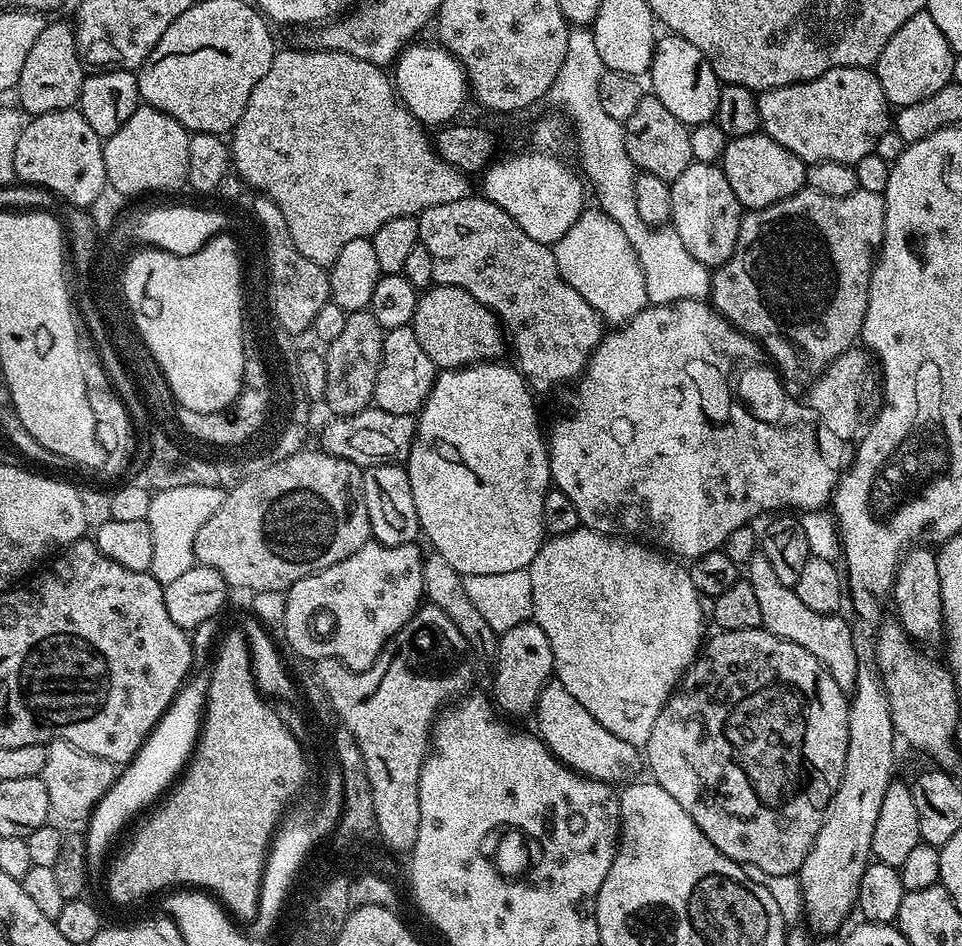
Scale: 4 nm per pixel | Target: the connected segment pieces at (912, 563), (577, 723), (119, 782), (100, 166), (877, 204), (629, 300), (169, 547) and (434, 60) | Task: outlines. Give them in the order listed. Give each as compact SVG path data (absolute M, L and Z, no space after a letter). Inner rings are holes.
M913 546L904 554L896 580L892 584L891 599L896 599L895 619L904 627L912 641L920 646L936 644L945 639L944 611L940 597L940 579L936 552L928 546Z
M553 678L544 685L536 699L535 716L535 731L540 739L568 768L613 786L623 785L629 778L635 777L632 775L636 772L637 745L622 742L622 738L610 734L610 730L606 730L606 726L602 726L598 718L594 718L594 714L577 701L560 680Z
M204 671L195 676L196 673L177 692L176 699L157 722L155 730L148 735L136 757L123 765L112 789L97 802L95 810L88 817L86 845L89 869L96 870L104 859L109 859L108 847L111 846L112 839L127 826L128 819L138 815L147 804L155 805L183 773L196 746L208 694L209 673Z
M75 107L33 116L21 127L20 137L14 146L14 177L21 184L36 184L39 188L46 189L53 197L61 201L64 199L66 203L73 204L76 208L88 210L108 184L102 137L94 134L90 122L86 122L84 115Z
M805 187L792 196L782 198L765 208L753 208L740 221L738 242L734 246L734 254L721 268L715 269L710 276L710 304L725 317L738 331L751 338L758 336L785 336L796 343L796 348L812 364L826 366L834 358L842 355L846 349L853 347L861 339L868 305L868 283L872 280L872 270L876 262L880 246L884 242L884 197L878 192L862 192L846 194L842 198L834 198L830 194L818 194L813 188Z
M585 207L574 226L562 234L554 251L562 278L570 282L570 286L574 286L574 290L578 290L578 294L582 294L582 298L586 298L586 302L590 302L609 325L626 324L649 307L646 278L638 254L634 254L634 246L630 246L630 238L626 238L622 226L599 207Z
M181 486L152 492L147 521L150 538L154 538L150 571L157 582L163 585L174 582L174 578L194 567L194 538L198 538L198 530L202 530L206 521L222 507L225 495L225 489L220 486Z
M413 42L400 53L395 61L394 83L396 94L400 98L400 103L404 104L408 111L425 126L443 126L449 122L455 121L456 116L464 108L464 103L470 100L470 85L468 76L464 73L464 68L455 60L442 46L432 44L420 44Z

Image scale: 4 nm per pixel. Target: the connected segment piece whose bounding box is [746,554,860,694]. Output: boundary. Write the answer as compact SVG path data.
M757 554L750 558L746 566L746 579L750 586L754 586L754 595L758 598L758 606L762 613L762 626L770 634L778 638L786 638L790 642L798 642L802 650L814 654L818 662L838 682L838 686L845 694L856 691L856 679L858 678L858 658L856 657L856 636L854 628L843 620L843 615L833 614L823 616L818 614L818 610L810 610L810 606L802 603L802 598L798 598L795 588L788 588L774 574L774 566L763 554Z

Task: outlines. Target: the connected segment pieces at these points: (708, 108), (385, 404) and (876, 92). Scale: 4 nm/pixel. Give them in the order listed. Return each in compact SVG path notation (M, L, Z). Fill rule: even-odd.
M664 34L657 39L656 53L652 59L650 77L652 76L651 95L657 96L683 124L709 123L718 110L718 94L720 79L714 74L707 56L694 46L694 42L686 42L686 38L675 34Z
M411 326L387 329L384 334L382 362L376 383L375 407L386 410L390 414L411 416L419 413L425 402L428 401L428 395L432 393L437 375L436 364L430 362L426 350L422 350L418 342L418 334L414 334Z
M835 68L813 80L772 88L757 95L758 118L763 135L786 146L805 165L818 162L842 162L855 166L866 154L876 151L876 143L890 131L890 105L875 71L866 68Z

